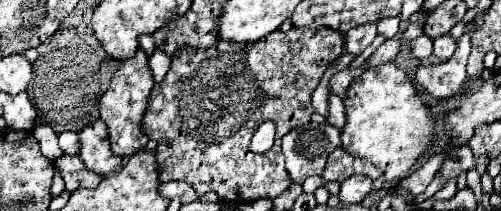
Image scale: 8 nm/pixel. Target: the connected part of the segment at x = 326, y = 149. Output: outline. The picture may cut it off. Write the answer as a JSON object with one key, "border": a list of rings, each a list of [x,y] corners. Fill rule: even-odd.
{"border":[[[335,126],[295,128],[283,138],[283,156],[287,162],[287,172],[293,182],[303,182],[307,176],[321,174],[327,154],[339,148],[339,130]]]}

